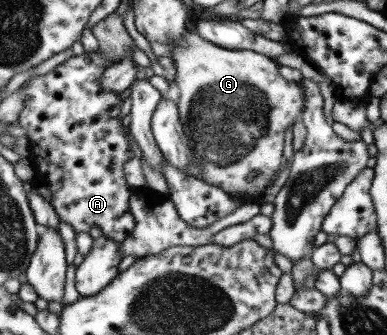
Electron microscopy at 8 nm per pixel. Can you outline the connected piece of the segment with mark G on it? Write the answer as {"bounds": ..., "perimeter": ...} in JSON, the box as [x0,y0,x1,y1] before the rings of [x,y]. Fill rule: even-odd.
{"bounds":[168,30,304,203],"perimeter":[[[188,30],[168,44],[176,46],[171,59],[175,64],[176,82],[181,94],[178,110],[192,147],[194,164],[202,167],[203,181],[224,189],[231,197],[261,203],[261,194],[273,184],[271,179],[283,161],[285,131],[300,120],[304,110],[304,89],[298,82],[281,77],[280,65],[273,58],[252,50],[224,49],[195,31]]]}

